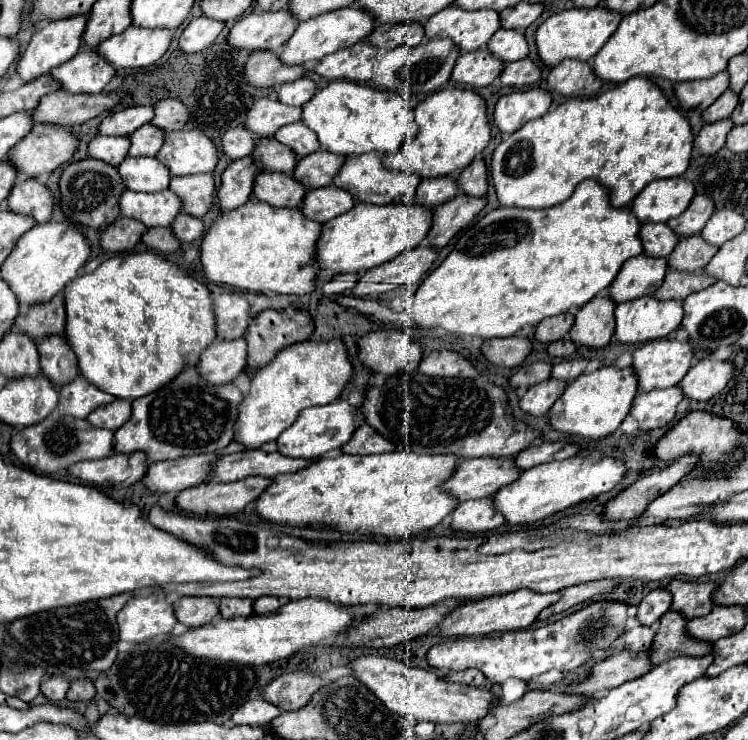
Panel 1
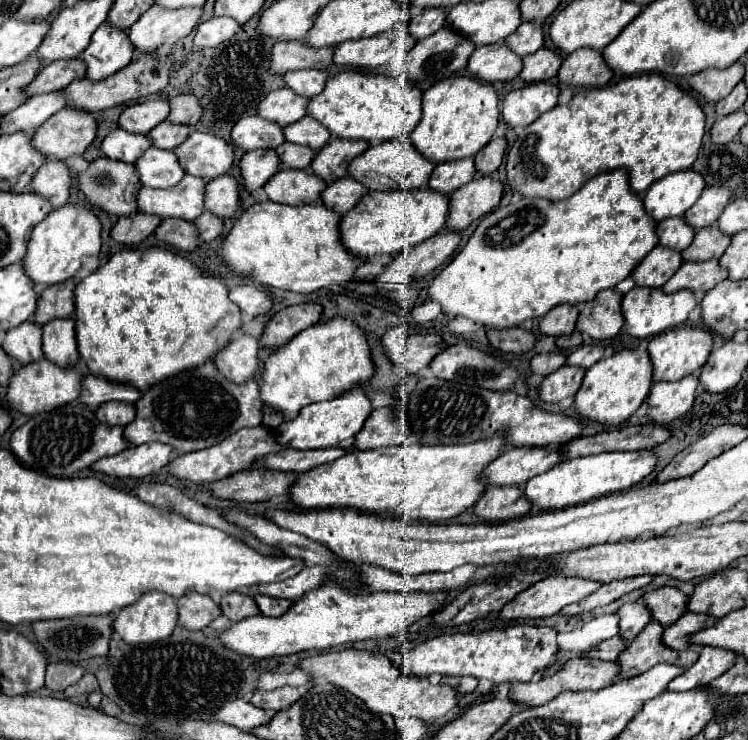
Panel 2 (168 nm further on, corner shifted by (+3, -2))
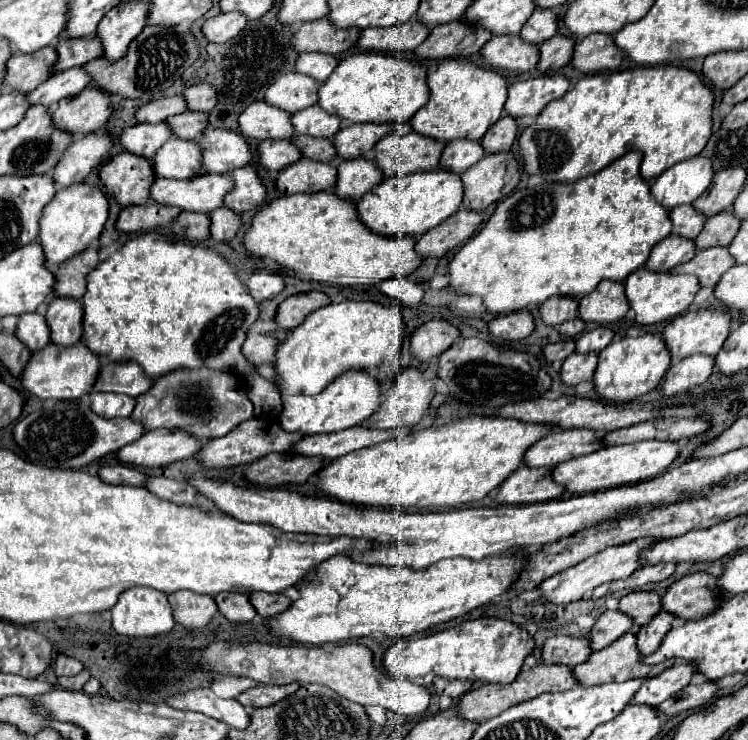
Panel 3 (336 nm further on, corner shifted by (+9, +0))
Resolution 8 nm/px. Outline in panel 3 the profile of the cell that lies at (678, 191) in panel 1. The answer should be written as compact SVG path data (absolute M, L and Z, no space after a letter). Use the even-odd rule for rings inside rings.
M694 156L660 174L652 184L652 194L658 204L672 210L680 204L692 204L702 196L710 186L712 176L712 162L704 156Z

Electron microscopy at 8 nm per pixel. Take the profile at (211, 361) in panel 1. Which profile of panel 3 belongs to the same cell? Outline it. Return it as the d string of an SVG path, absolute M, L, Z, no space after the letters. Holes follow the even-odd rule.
M248 332L248 338L246 338L244 346L242 346L242 352L256 366L260 366L260 364L274 364L278 344L280 342L274 336L258 334L258 332Z

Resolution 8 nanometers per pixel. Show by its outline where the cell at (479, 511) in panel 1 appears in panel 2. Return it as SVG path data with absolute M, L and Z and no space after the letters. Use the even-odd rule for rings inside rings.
M518 486L486 488L474 504L474 514L486 524L502 524L530 512L530 502Z

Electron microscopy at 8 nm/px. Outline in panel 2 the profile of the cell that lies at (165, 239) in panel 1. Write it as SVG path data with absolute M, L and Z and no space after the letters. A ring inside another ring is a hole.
M166 218L160 222L158 230L154 232L154 236L166 244L172 246L174 250L184 250L190 252L196 248L198 238L196 238L196 228L192 222L186 220L178 220L178 218Z

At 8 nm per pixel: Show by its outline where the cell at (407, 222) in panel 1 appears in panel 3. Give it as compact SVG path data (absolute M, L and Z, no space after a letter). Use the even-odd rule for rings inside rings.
M434 168L428 172L406 174L406 176L390 176L384 178L376 188L366 192L356 204L360 220L382 236L398 236L398 234L414 234L420 236L442 220L452 216L464 196L464 184L460 174L444 172L444 168Z

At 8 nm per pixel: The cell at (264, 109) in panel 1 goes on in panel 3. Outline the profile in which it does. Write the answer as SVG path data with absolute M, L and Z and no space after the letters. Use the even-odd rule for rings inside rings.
M288 72L280 76L266 92L266 102L278 106L290 114L304 110L318 102L318 90L322 82L304 76L302 72Z

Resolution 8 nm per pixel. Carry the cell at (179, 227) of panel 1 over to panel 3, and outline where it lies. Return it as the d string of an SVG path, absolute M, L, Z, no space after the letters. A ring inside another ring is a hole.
M218 208L216 212L210 212L212 216L212 238L220 242L228 242L236 236L236 232L242 226L242 218L238 212L232 212L230 208Z

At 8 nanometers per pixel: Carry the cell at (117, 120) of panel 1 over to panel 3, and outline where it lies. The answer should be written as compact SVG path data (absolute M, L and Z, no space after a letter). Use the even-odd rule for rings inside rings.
M182 96L160 98L160 100L152 100L146 106L142 106L136 112L136 120L138 122L148 122L148 124L158 124L158 122L164 122L168 116L182 114L186 110L188 110L188 104Z

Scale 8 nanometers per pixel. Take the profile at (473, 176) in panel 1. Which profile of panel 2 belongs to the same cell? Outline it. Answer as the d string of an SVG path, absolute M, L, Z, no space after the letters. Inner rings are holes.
M494 138L486 144L486 148L482 148L476 156L474 156L474 164L476 164L476 172L480 176L490 176L500 164L502 164L502 156L504 156L504 148L506 148L506 140L504 138Z

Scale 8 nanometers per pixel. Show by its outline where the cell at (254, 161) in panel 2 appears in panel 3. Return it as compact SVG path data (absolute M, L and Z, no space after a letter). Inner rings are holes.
M264 140L258 146L260 166L268 170L282 170L302 158L300 148L292 140Z

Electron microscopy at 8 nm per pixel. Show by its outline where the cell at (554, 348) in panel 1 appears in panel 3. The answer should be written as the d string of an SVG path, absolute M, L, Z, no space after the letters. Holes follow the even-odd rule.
M574 318L574 320L568 320L568 322L564 322L564 324L560 326L560 334L562 334L562 338L576 338L578 334L584 332L584 328L586 328L584 320Z

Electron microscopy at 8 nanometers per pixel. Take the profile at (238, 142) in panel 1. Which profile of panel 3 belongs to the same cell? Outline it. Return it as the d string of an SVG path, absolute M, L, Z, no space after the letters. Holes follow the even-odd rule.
M260 100L250 104L238 118L240 132L246 138L256 140L276 140L276 138L292 138L294 128L290 122L292 114L284 112L282 108L272 108L272 104Z

